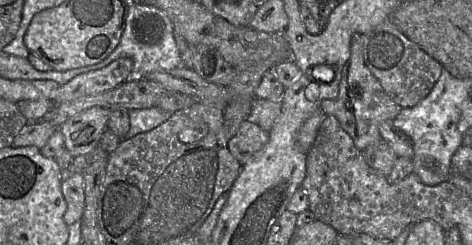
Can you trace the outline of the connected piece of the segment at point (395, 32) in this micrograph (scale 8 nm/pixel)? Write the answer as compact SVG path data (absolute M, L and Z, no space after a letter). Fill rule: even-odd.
M391 20L362 35L365 64L396 104L410 108L428 96L443 70L438 61L411 41Z

